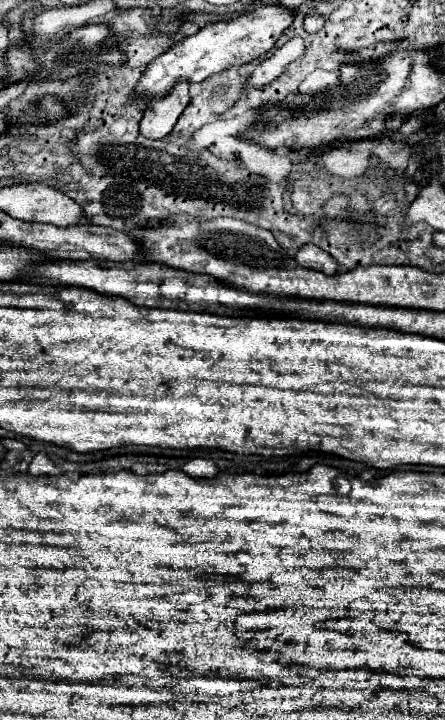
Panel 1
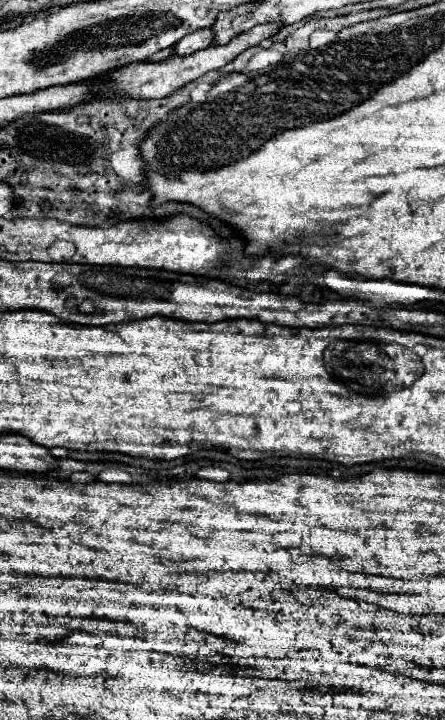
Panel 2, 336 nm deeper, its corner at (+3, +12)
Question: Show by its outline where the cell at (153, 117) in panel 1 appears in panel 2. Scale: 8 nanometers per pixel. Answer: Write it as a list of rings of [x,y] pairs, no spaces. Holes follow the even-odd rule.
[[[201,28],[193,34],[187,34],[185,38],[181,38],[177,44],[175,44],[175,54],[177,56],[189,56],[197,50],[203,50],[203,48],[209,48],[213,40],[213,34],[209,28]]]

